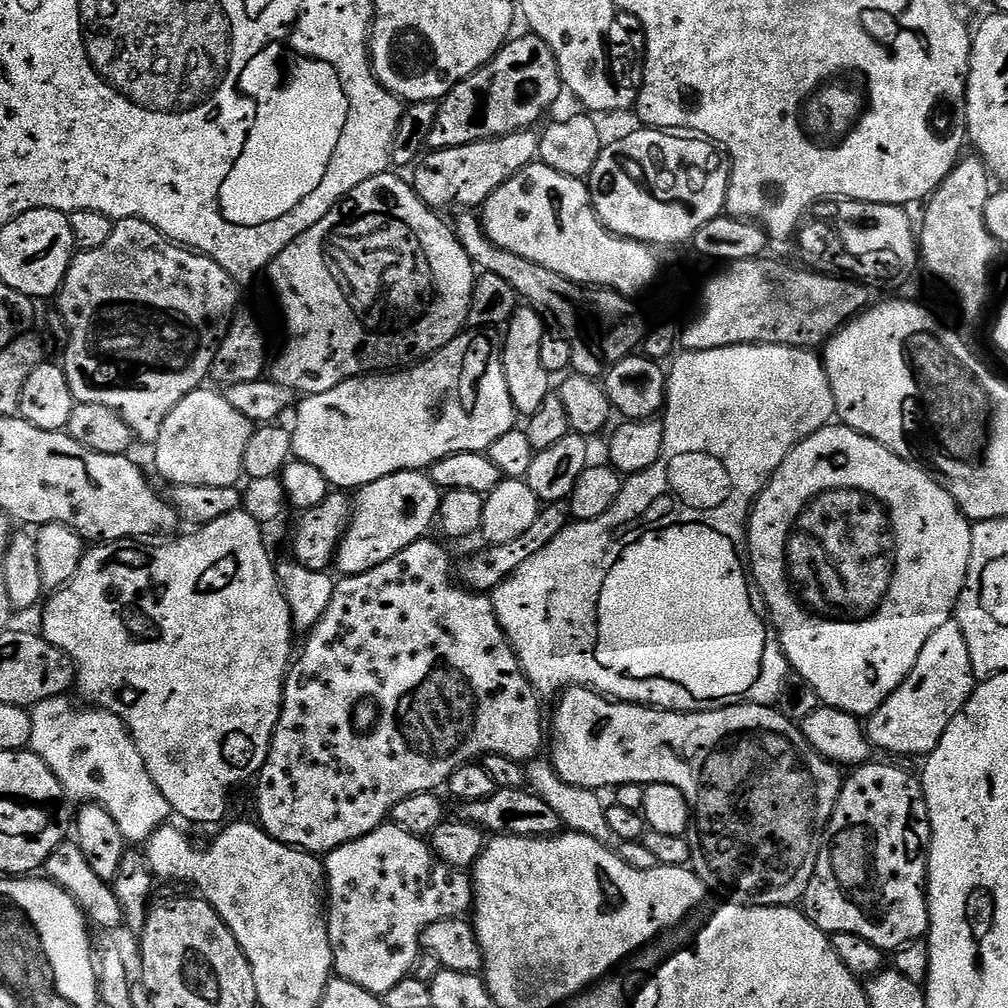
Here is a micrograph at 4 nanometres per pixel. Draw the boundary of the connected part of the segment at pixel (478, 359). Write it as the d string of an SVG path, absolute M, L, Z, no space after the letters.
M465 330L444 348L403 370L352 376L334 390L304 396L295 405L296 425L291 425L295 459L318 466L336 490L359 490L395 472L428 470L434 462L459 452L487 453L488 447L517 427L518 413L506 386L501 353L480 330Z

